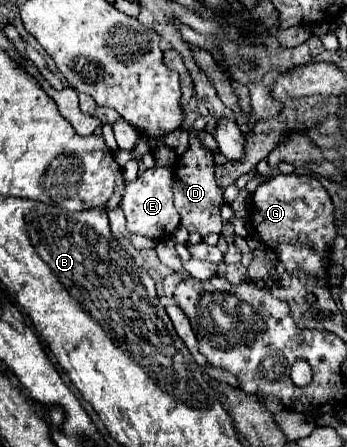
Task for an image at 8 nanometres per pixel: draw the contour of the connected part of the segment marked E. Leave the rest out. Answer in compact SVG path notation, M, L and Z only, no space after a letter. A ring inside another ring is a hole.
M160 146L160 148L156 148L156 156L158 156L158 166L140 174L136 182L126 184L120 208L126 214L128 230L132 234L160 240L160 238L170 238L178 230L180 218L178 218L178 212L174 208L174 194L172 194L174 182L172 182L172 172L168 170L168 164L174 160L176 154L168 146Z

